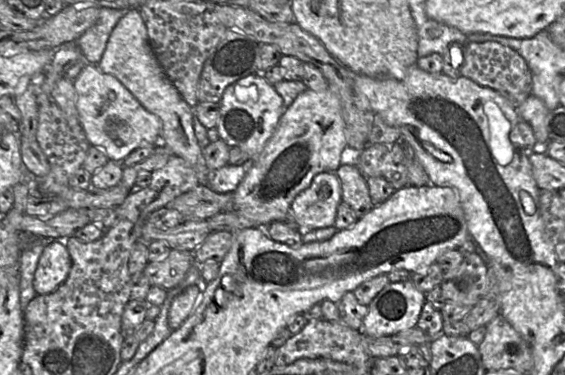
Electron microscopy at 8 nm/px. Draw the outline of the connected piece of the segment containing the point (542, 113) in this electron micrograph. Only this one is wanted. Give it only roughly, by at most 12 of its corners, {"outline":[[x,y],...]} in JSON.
{"outline":[[531,94],[516,108],[533,130],[532,152],[546,154],[549,142],[544,102]]}

